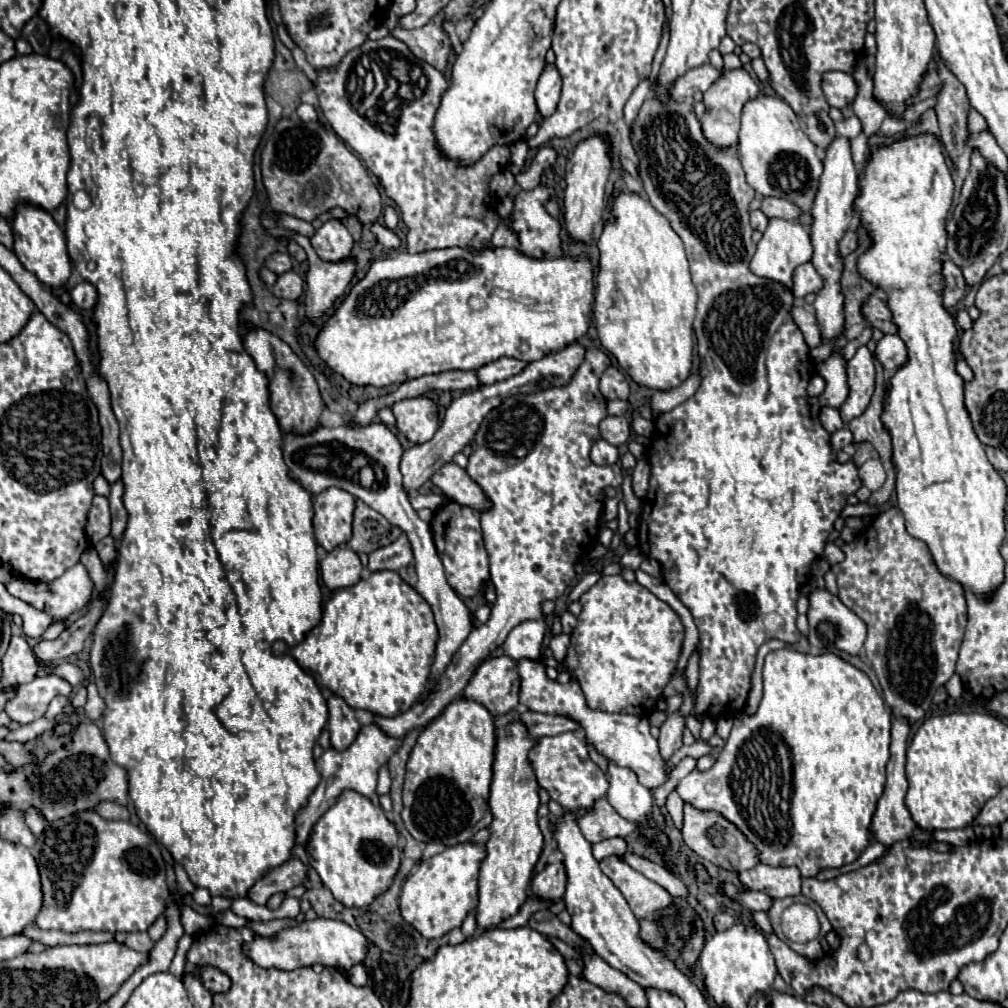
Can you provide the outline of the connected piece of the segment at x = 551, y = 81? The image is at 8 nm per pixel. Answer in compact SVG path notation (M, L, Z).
M546 64L544 66L544 72L536 84L536 104L538 104L538 110L544 118L552 116L556 106L558 106L558 100L560 100L560 88L562 88L562 78L560 78L560 72L556 70L554 64Z

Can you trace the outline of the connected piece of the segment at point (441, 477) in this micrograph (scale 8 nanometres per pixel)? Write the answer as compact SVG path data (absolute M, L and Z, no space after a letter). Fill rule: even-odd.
M454 462L444 464L440 470L434 472L430 480L444 492L446 498L458 504L464 504L476 510L484 510L484 506L488 506L488 498L484 498L484 492L480 490L480 486L476 486L476 482L468 478L466 470Z

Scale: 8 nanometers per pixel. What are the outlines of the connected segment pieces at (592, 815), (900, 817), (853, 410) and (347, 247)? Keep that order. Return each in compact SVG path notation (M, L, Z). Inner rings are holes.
M606 798L596 800L594 806L584 816L578 818L578 826L584 838L592 844L606 840L606 838L614 838L614 836L626 838L628 834L636 830L632 822L620 818L620 814L608 804Z
M894 718L892 720L892 742L890 742L890 762L888 762L888 778L886 778L886 786L884 786L884 794L878 800L876 812L872 816L872 824L870 824L870 834L872 840L878 840L884 846L892 846L900 840L912 838L916 824L910 818L908 808L904 806L904 794L908 790L908 780L904 774L904 764L906 764L906 742L908 742L908 734L910 734L910 726L908 722L904 722L902 718Z
M860 346L852 360L846 364L848 376L848 398L840 406L840 416L848 424L852 418L860 416L874 392L874 356L866 346Z
M330 218L314 232L314 236L310 236L310 244L322 260L338 262L352 254L354 238L340 220Z

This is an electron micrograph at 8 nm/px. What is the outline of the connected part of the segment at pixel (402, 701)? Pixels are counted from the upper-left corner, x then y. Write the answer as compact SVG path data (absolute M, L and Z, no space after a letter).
M372 572L358 584L338 590L324 606L322 620L308 636L294 648L298 664L316 678L318 684L334 694L340 694L348 706L364 708L378 716L396 716L412 708L428 688L428 674L434 662L434 648L438 630L432 608L406 584L398 572Z

